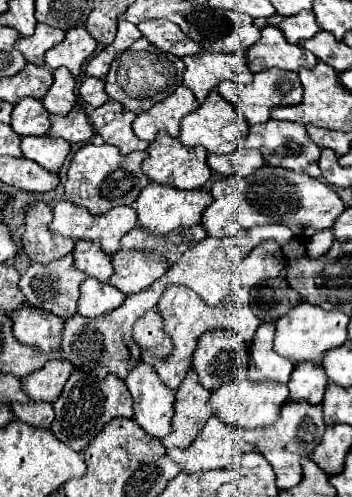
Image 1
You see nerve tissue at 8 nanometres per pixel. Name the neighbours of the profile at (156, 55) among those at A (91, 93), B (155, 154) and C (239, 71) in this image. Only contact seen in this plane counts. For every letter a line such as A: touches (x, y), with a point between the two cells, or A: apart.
A: touches (105, 91)
B: apart
C: touches (184, 71)

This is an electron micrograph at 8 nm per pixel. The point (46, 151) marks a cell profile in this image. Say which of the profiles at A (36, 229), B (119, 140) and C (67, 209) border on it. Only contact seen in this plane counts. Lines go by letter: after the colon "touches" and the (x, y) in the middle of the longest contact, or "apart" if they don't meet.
A: apart
B: apart
C: apart

